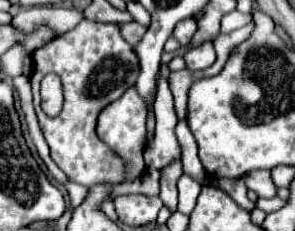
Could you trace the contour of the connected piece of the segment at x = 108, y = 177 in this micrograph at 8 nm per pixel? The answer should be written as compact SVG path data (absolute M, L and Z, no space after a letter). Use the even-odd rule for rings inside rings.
M82 20L74 30L58 36L54 44L46 44L32 54L34 72L30 76L34 92L34 108L50 146L50 156L64 174L82 184L122 184L126 180L126 166L122 158L112 152L96 136L98 114L118 100L130 86L136 84L140 74L140 62L134 48L122 38L116 24L102 24L92 20ZM56 72L64 84L64 108L56 118L50 118L40 108L40 82L46 74Z

